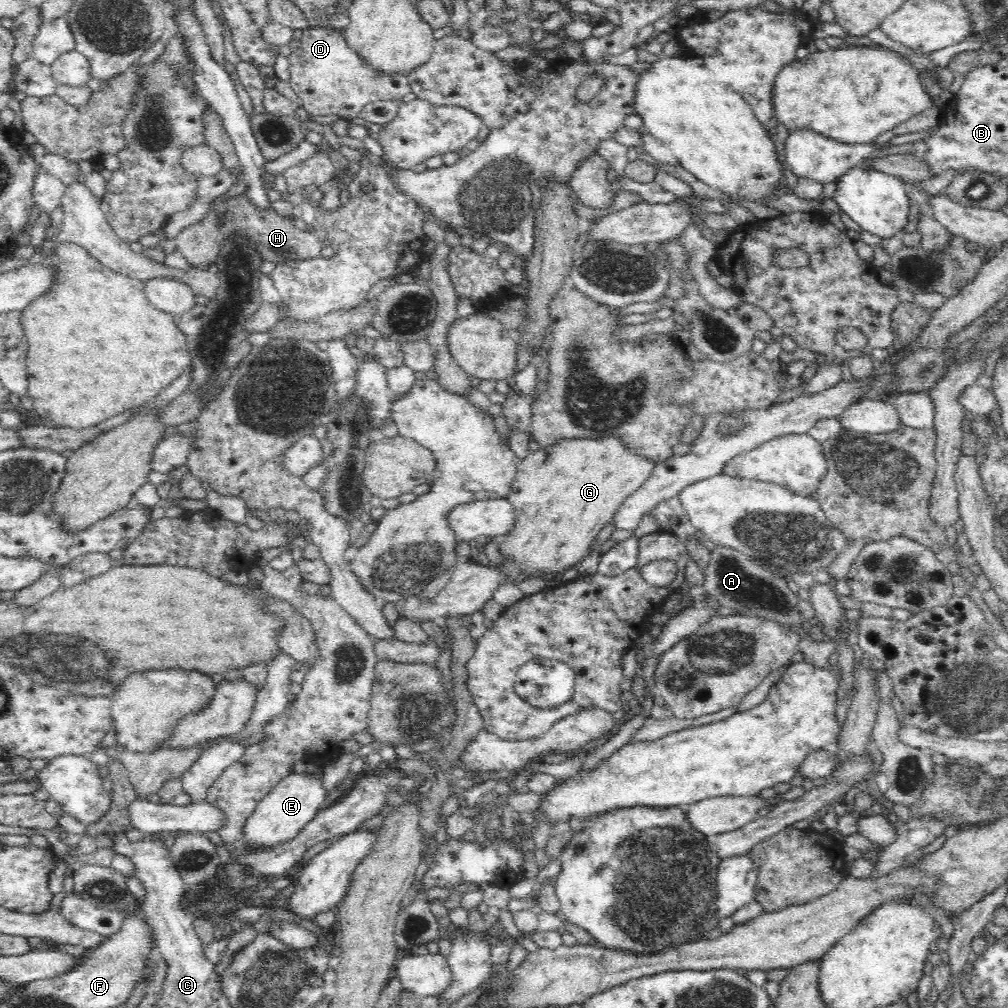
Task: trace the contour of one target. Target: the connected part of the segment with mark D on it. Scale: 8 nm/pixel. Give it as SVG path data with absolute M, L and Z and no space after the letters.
M309 26L303 30L299 39L300 44L288 56L289 82L310 116L338 115L350 120L358 117L360 111L370 102L399 102L411 92L408 77L395 74L383 76L367 68L361 58L348 48L343 29Z

